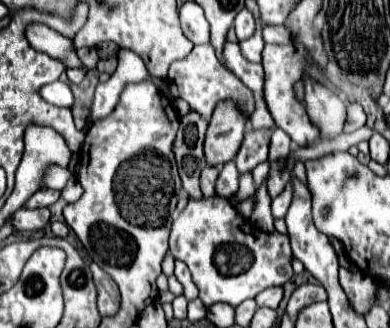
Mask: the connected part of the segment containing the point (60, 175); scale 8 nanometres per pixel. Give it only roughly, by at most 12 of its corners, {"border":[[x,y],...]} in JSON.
{"border":[[50,167],[44,177],[44,187],[64,189],[72,177],[62,167]]}

